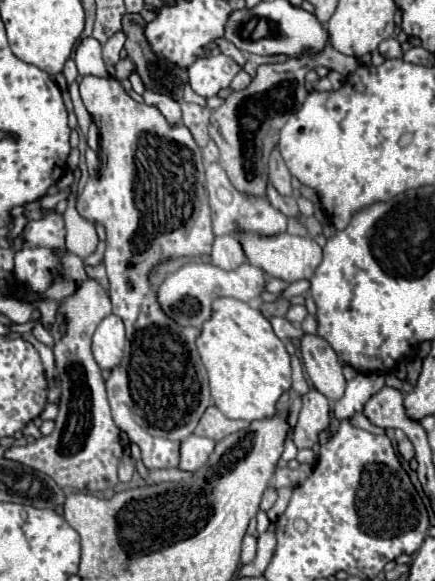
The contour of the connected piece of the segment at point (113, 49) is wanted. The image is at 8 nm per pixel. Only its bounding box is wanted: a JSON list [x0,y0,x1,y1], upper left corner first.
[103,31,127,63]

